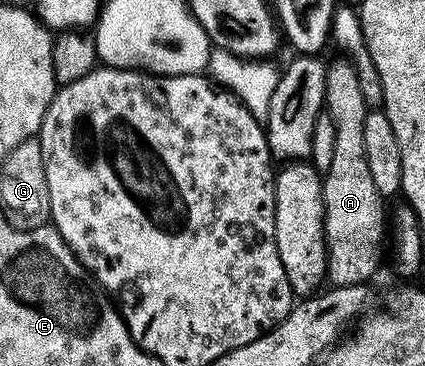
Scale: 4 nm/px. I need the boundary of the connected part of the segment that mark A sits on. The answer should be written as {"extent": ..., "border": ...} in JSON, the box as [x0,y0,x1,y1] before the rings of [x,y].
{"extent":[322,59,388,286],"border":[[[349,59],[329,61],[326,64],[326,99],[324,101],[324,111],[332,118],[334,129],[336,129],[336,151],[332,154],[332,166],[322,176],[322,201],[324,202],[324,230],[326,231],[326,274],[329,283],[334,286],[345,286],[348,284],[366,284],[369,276],[378,268],[378,263],[382,260],[382,239],[388,236],[388,208],[384,205],[384,197],[376,190],[376,182],[372,182],[372,173],[368,171],[368,154],[364,154],[364,118],[368,111],[368,105],[364,98],[364,90],[360,90],[360,78],[358,70]]]}

